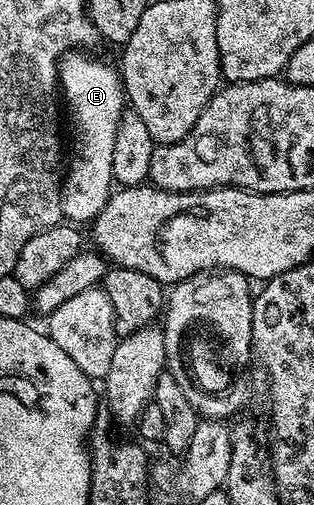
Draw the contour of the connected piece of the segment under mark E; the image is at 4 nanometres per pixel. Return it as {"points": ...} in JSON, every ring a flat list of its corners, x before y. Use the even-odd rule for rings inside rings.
{"points":[[72,50,67,53,66,56,62,57,59,61,59,87,61,89,62,99,71,107,71,116,75,119,75,141,70,141,69,148,75,151,75,157,70,157,69,163,65,168,65,175,63,178,63,201,61,202,61,210,63,211,63,220,70,222,76,226,86,225,88,222,93,222,97,214,101,214,101,210,105,206,107,199,111,197,113,191,113,142,117,142,117,126,121,122,125,111,125,93,123,91,123,80,119,76,118,67,114,63,106,64,103,60,98,60,97,57,91,56,95,54,88,54,83,50]]}

